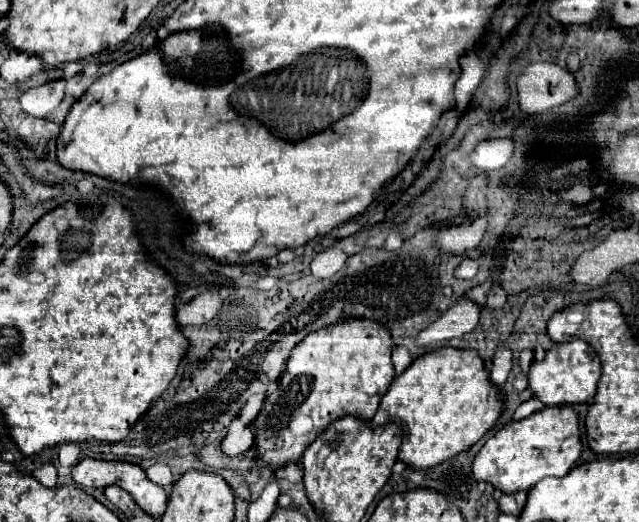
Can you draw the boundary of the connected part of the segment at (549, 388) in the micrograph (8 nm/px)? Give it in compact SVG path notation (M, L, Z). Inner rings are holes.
M571 341L563 345L553 345L547 351L547 357L541 363L531 363L527 379L533 397L539 399L543 405L575 405L575 403L589 403L593 399L597 381L601 373L601 361L595 357L595 351L585 341Z

